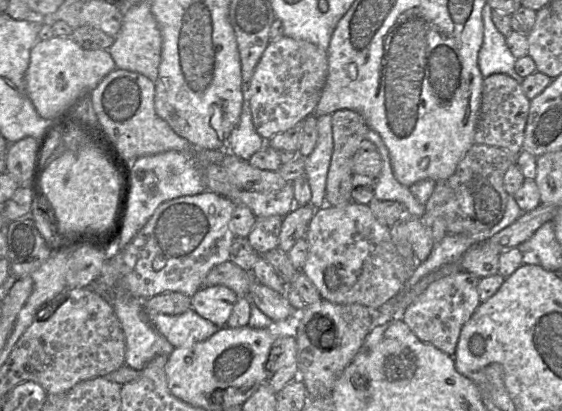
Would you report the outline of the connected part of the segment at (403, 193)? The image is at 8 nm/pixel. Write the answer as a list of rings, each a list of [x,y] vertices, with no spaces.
[[[370,129],[366,139],[376,145],[382,159],[382,169],[376,179],[374,198],[382,201],[398,201],[403,204],[410,216],[421,218],[425,213],[425,206],[413,196],[409,187],[395,178],[389,152],[381,136],[375,130]]]

